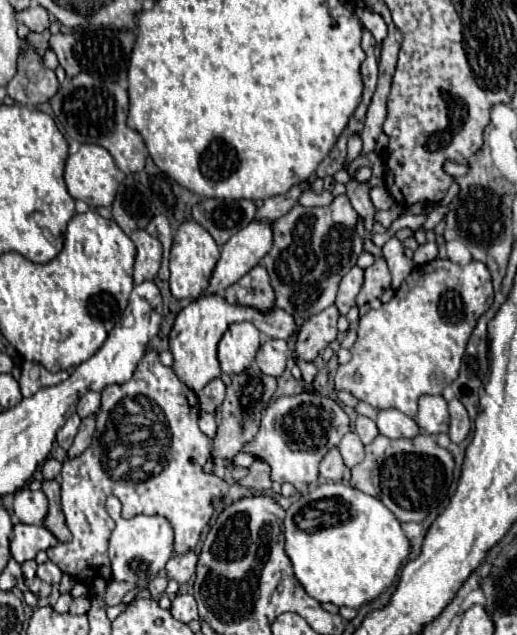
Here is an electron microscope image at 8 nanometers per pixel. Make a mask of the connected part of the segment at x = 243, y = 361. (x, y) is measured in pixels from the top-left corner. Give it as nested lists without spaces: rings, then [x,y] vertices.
[[[251,322],[231,324],[217,348],[221,370],[229,376],[243,372],[255,360],[259,346],[259,330]]]

